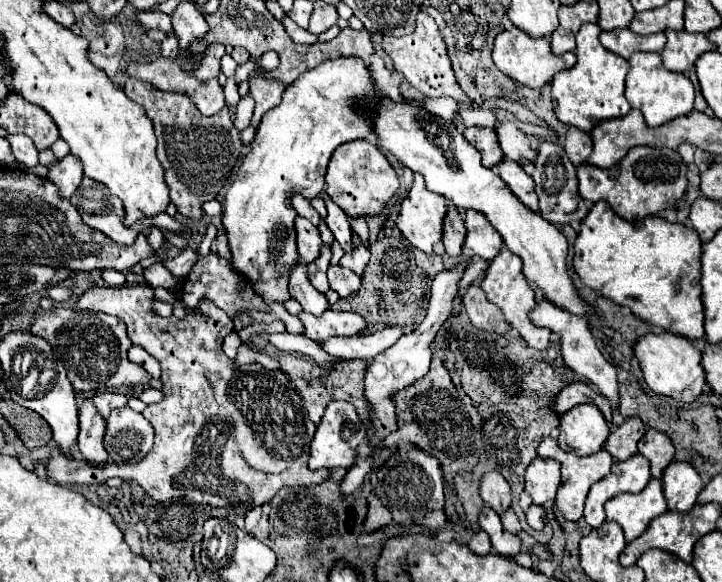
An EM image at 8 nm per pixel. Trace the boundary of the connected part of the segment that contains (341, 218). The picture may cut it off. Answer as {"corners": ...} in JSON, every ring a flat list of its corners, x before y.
{"corners":[[322,191,320,197,324,199,326,209,328,209,326,223,328,223,330,231,334,233,334,237,336,237,336,241,342,245,342,249,344,249,346,253,350,253,350,251,352,251,352,229,350,229,350,223,348,223,348,215,328,197,326,191]]}

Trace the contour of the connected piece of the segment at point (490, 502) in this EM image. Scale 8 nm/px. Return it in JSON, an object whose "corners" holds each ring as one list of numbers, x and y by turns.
{"corners":[[490,471,482,477,482,483,480,483,480,495,484,499,484,503,488,507,492,507,498,515,504,515,508,509,510,509,510,503,512,503,512,491,510,491,510,485,508,481,496,473,496,471]]}

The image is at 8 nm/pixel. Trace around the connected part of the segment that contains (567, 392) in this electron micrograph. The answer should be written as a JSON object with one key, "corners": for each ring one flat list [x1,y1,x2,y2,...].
{"corners":[[580,381,570,383,570,385,566,385,560,391,560,395,556,397,556,403,554,403,554,411,558,415,562,415,562,413,566,413,568,409,572,409,574,405,580,405,580,403,592,403,592,405,596,405,602,411,604,419,608,423,612,423,612,407,610,407,610,401,604,395,596,393,592,387,588,387,586,383,580,383]]}

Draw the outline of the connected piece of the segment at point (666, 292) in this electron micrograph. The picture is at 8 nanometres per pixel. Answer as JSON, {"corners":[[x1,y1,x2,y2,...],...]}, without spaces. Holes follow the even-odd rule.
{"corners":[[606,201,594,203,584,217,578,237,574,241,574,269,584,285,600,291,604,297,618,305,630,307,642,321,662,327,664,331,682,335,686,339,704,337,704,307,702,307,702,285,700,285,700,255,702,243,692,227,682,223,670,223,662,217,646,217,644,221,624,221,618,217],[682,281,682,289,676,293,674,283]]}

